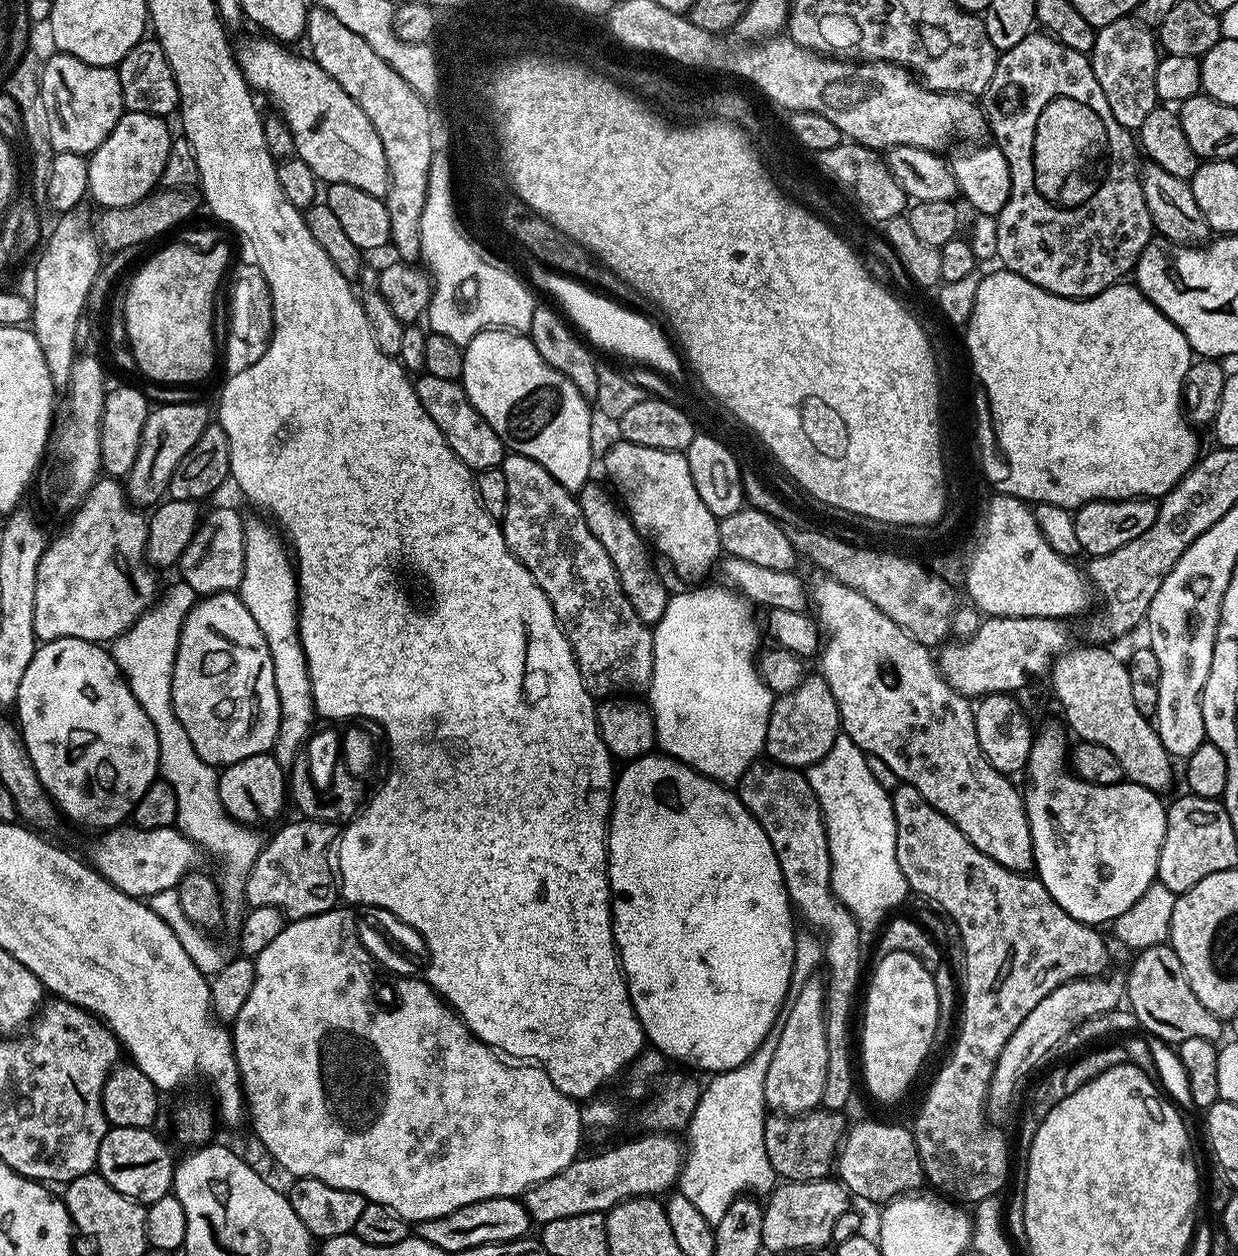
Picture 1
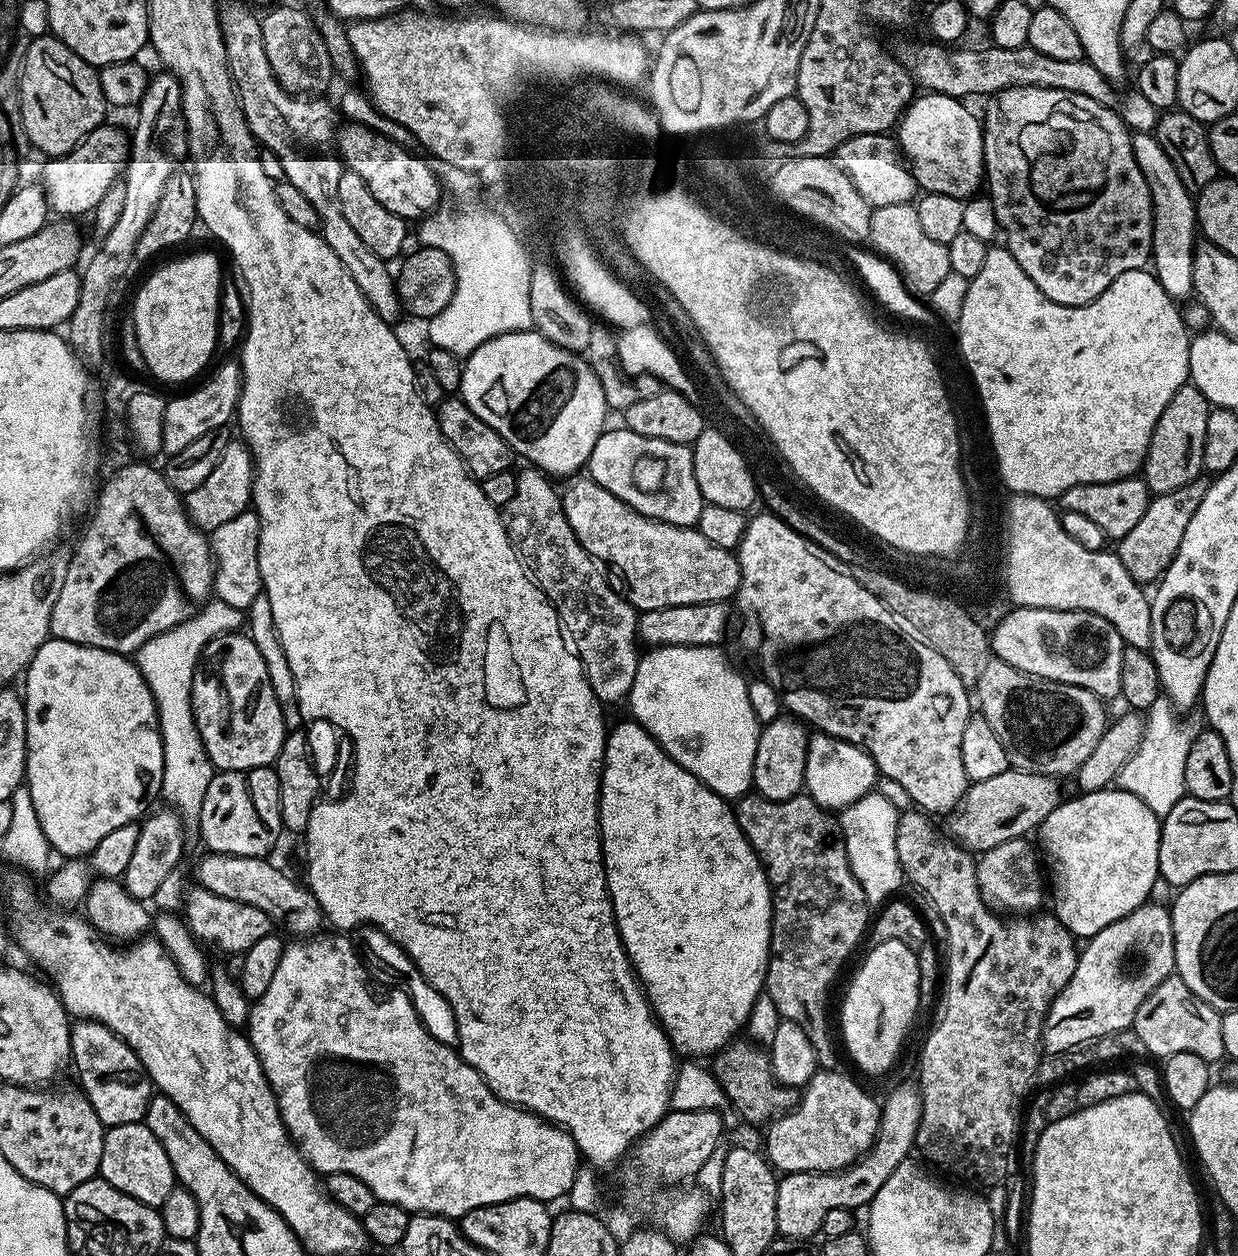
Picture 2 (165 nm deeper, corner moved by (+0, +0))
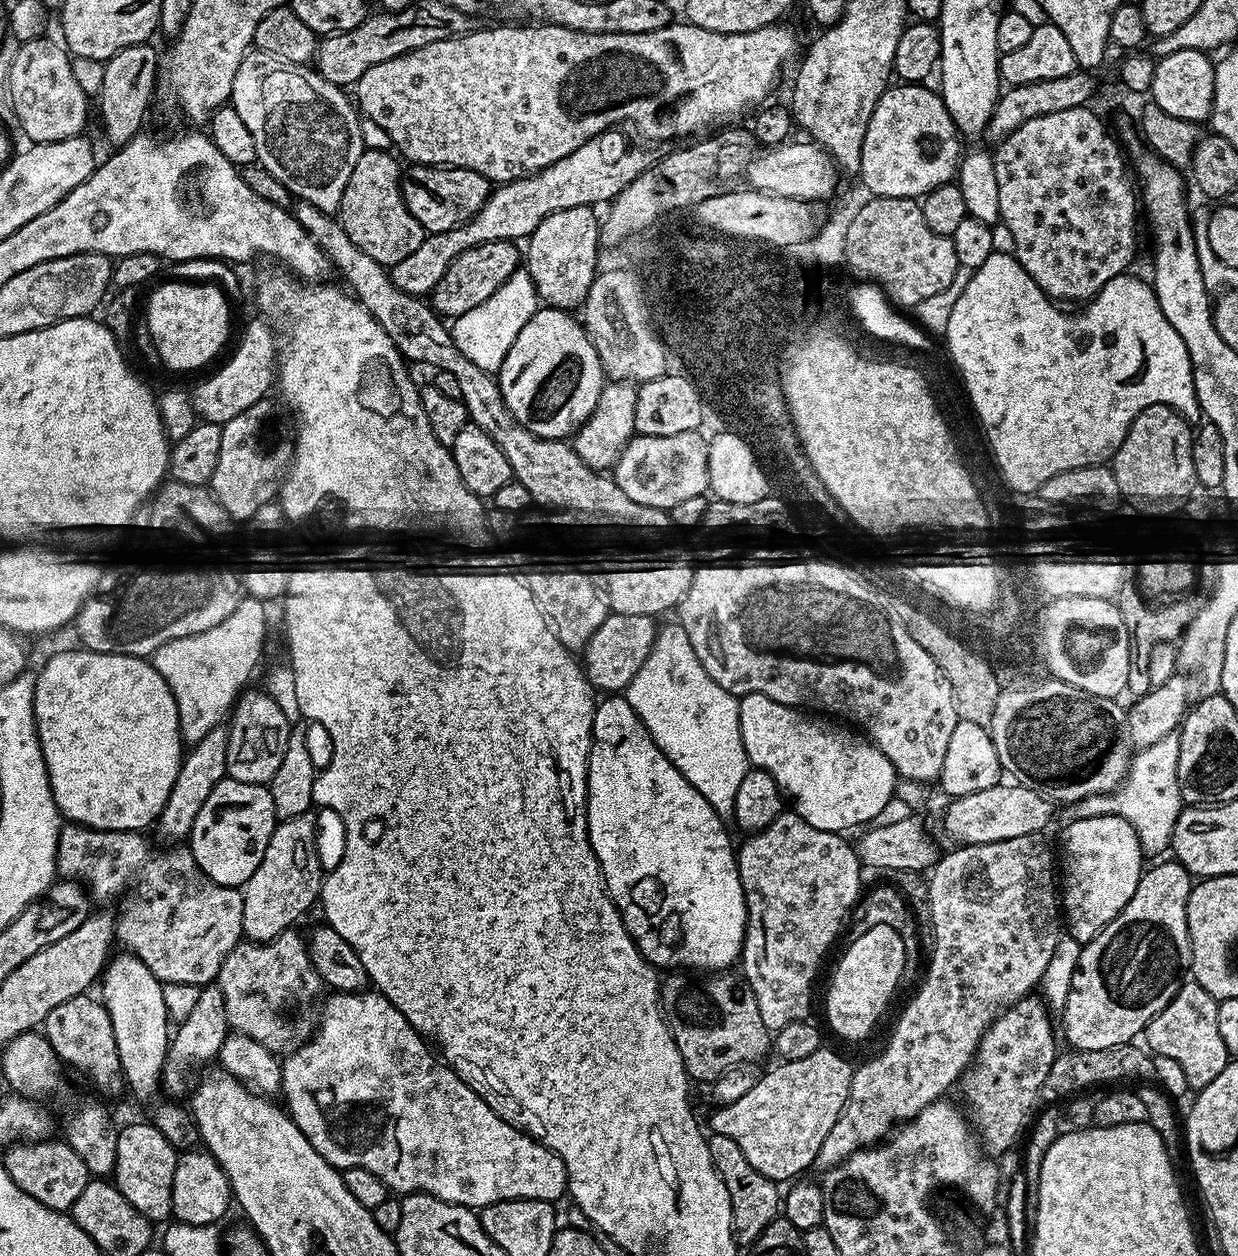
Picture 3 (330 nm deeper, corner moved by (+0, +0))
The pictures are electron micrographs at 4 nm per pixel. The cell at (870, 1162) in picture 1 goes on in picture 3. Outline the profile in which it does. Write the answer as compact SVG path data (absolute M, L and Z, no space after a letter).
M828 1046L820 1047L810 1054L810 1058L786 1060L777 1065L769 1072L767 1069L758 1083L748 1093L742 1094L742 1098L738 1098L738 1102L719 1105L712 1116L711 1131L718 1136L734 1138L758 1174L777 1182L792 1182L807 1173L804 1171L808 1167L811 1169L815 1165L818 1150L822 1150L822 1142L826 1142L826 1134L830 1134L834 1122L838 1122L838 1114L846 1106L854 1068L838 1053L831 1052Z

